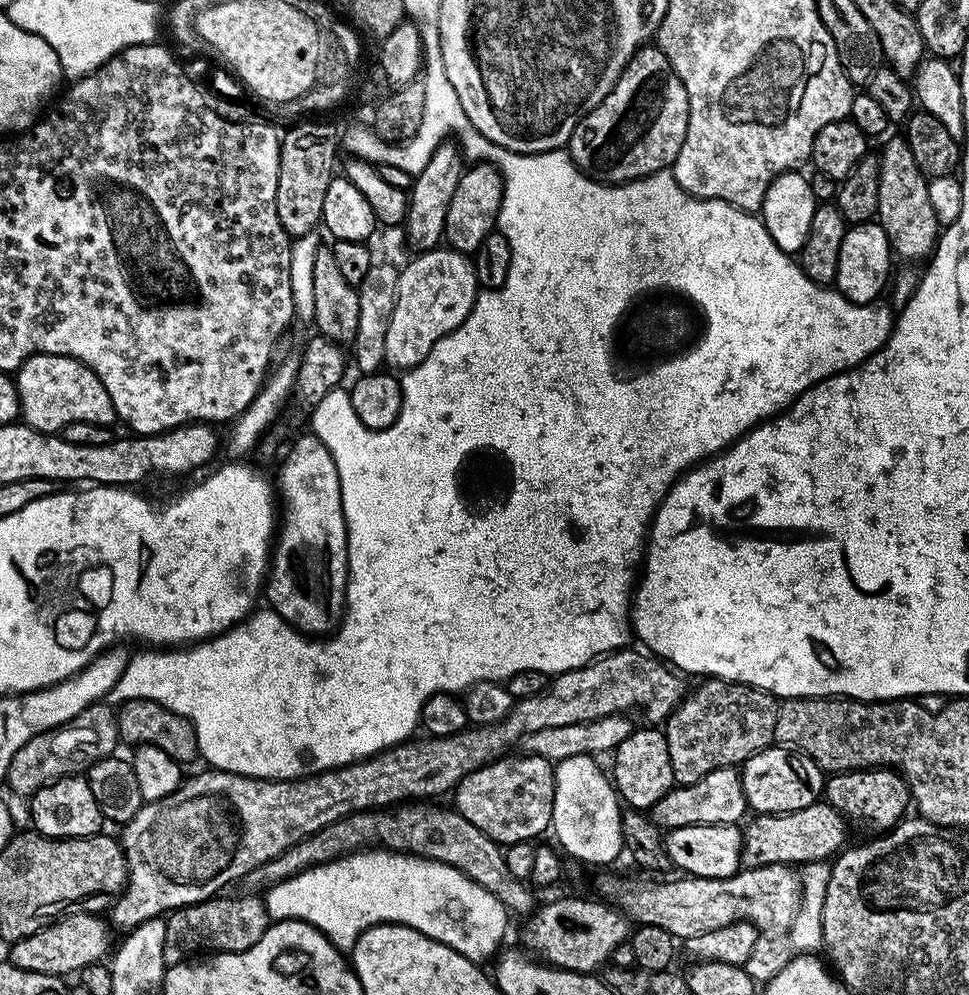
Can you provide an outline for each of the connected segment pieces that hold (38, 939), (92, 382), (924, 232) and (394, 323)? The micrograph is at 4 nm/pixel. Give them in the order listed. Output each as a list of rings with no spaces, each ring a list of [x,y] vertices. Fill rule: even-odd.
[[[91,912],[70,914],[26,938],[13,940],[10,944],[12,948],[10,963],[22,970],[61,978],[68,978],[71,972],[72,975],[78,974],[91,964],[99,964],[110,952],[110,947],[108,948],[109,925],[107,923],[104,925],[100,919],[99,915]]]
[[[39,352],[16,369],[14,379],[20,395],[20,416],[29,428],[60,434],[70,422],[94,422],[105,426],[117,423],[114,402],[110,394],[106,394],[106,386],[102,386],[94,370],[74,358]]]
[[[907,139],[883,141],[884,149],[878,152],[880,162],[880,182],[878,184],[878,222],[886,230],[892,244],[893,253],[904,262],[923,261],[931,257],[936,250],[942,225],[936,217],[935,208],[931,205],[929,177],[922,174],[914,154],[910,154]],[[924,256],[924,257],[923,257]]]
[[[447,246],[429,248],[426,252],[413,255],[413,260],[408,265],[400,268],[398,278],[398,302],[394,302],[394,314],[390,318],[390,327],[386,329],[386,358],[385,365],[389,369],[407,370],[417,368],[434,350],[434,346],[446,334],[450,334],[470,314],[476,297],[481,291],[480,283],[471,259],[463,252],[455,252]]]

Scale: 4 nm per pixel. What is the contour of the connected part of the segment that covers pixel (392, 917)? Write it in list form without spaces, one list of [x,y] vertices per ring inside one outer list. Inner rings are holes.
[[[386,848],[352,852],[328,864],[307,868],[267,889],[263,902],[273,921],[301,920],[312,924],[318,931],[326,933],[328,941],[345,954],[351,953],[356,940],[367,928],[376,924],[405,924],[450,946],[450,950],[458,950],[458,954],[479,965],[483,965],[484,960],[491,961],[501,951],[500,943],[510,921],[508,909],[494,898],[494,894],[490,894],[490,890],[482,890],[478,882],[466,878],[458,870],[442,862],[423,860],[421,856],[411,856],[408,852],[390,852]]]

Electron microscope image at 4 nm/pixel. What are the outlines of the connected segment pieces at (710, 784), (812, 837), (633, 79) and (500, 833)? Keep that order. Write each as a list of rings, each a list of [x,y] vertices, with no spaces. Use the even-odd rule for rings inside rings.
[[[736,768],[710,770],[698,782],[674,786],[650,809],[653,824],[664,830],[682,826],[710,826],[711,824],[739,825],[749,811],[748,796],[744,793],[744,782]]]
[[[817,802],[802,810],[783,812],[777,816],[756,814],[751,818],[753,820],[749,819],[742,828],[744,834],[742,864],[744,868],[761,868],[767,864],[787,864],[789,866],[819,864],[835,857],[849,843],[849,821],[845,820],[833,804],[827,802]]]
[[[645,46],[632,55],[614,90],[606,94],[604,101],[578,122],[566,148],[581,172],[585,172],[592,179],[599,180],[602,184],[627,184],[630,180],[641,180],[644,176],[665,171],[671,166],[682,150],[687,125],[686,86],[682,86],[678,74],[670,66],[666,54],[660,47]]]
[[[531,754],[512,755],[496,758],[474,769],[463,776],[454,789],[456,811],[501,846],[523,840],[535,841],[535,836],[544,831],[547,833],[552,827],[555,800],[553,761]]]

